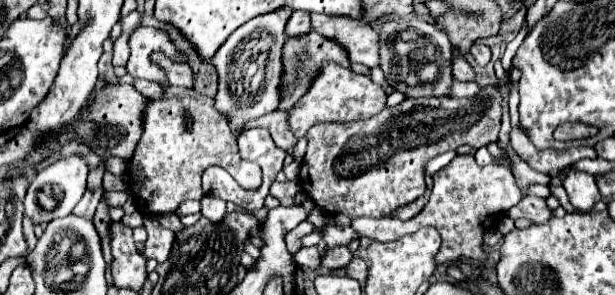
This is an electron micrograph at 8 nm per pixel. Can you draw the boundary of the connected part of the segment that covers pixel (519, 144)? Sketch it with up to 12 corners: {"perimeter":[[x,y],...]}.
{"perimeter":[[518,91],[510,93],[512,147],[536,171],[596,157],[590,147],[538,149],[518,129]]}

